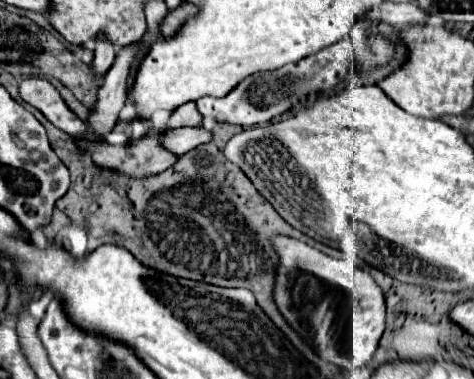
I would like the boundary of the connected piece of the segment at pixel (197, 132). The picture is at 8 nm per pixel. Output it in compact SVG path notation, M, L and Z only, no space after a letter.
M181 127L181 129L173 129L173 133L167 133L161 145L177 155L183 155L195 149L197 145L209 143L211 139L213 139L213 133L205 127Z

